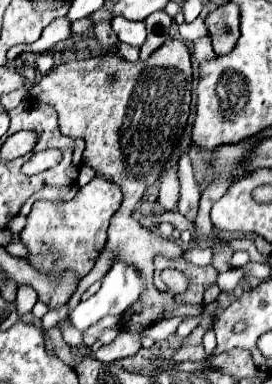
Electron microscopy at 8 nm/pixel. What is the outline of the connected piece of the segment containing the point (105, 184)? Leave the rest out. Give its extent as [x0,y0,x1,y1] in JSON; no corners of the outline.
[21,176,121,278]

